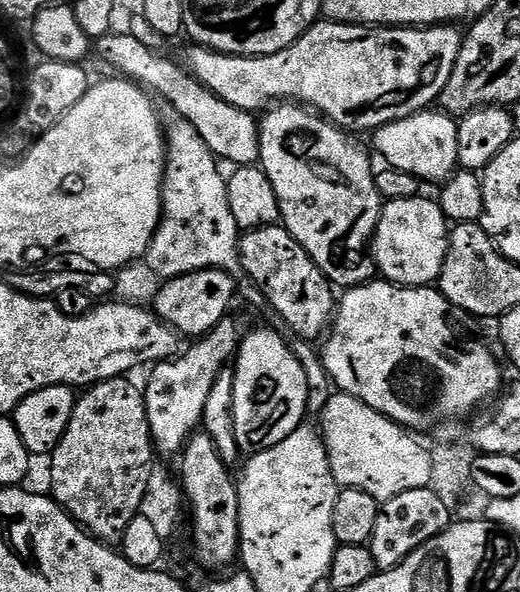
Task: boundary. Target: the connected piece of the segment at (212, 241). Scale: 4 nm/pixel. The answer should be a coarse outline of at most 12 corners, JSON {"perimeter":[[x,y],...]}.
{"perimeter":[[169,100],[163,211],[144,262],[164,281],[220,269],[266,309],[241,267],[218,159]]}

